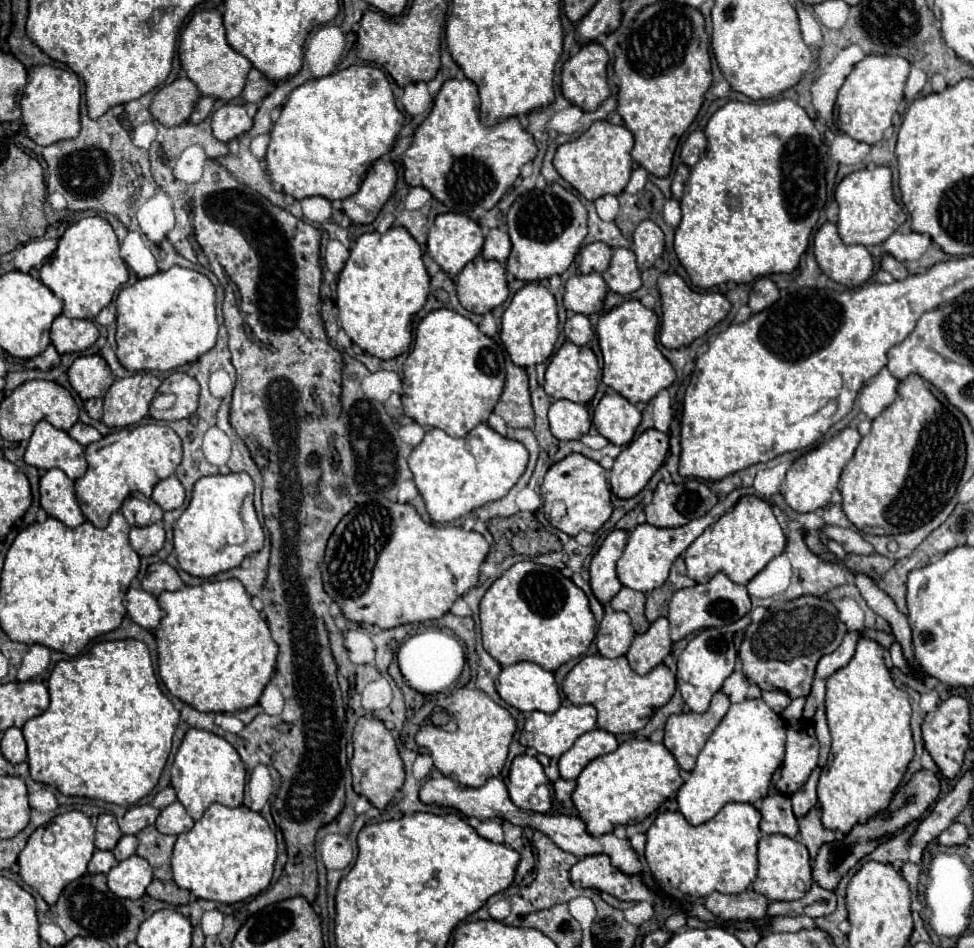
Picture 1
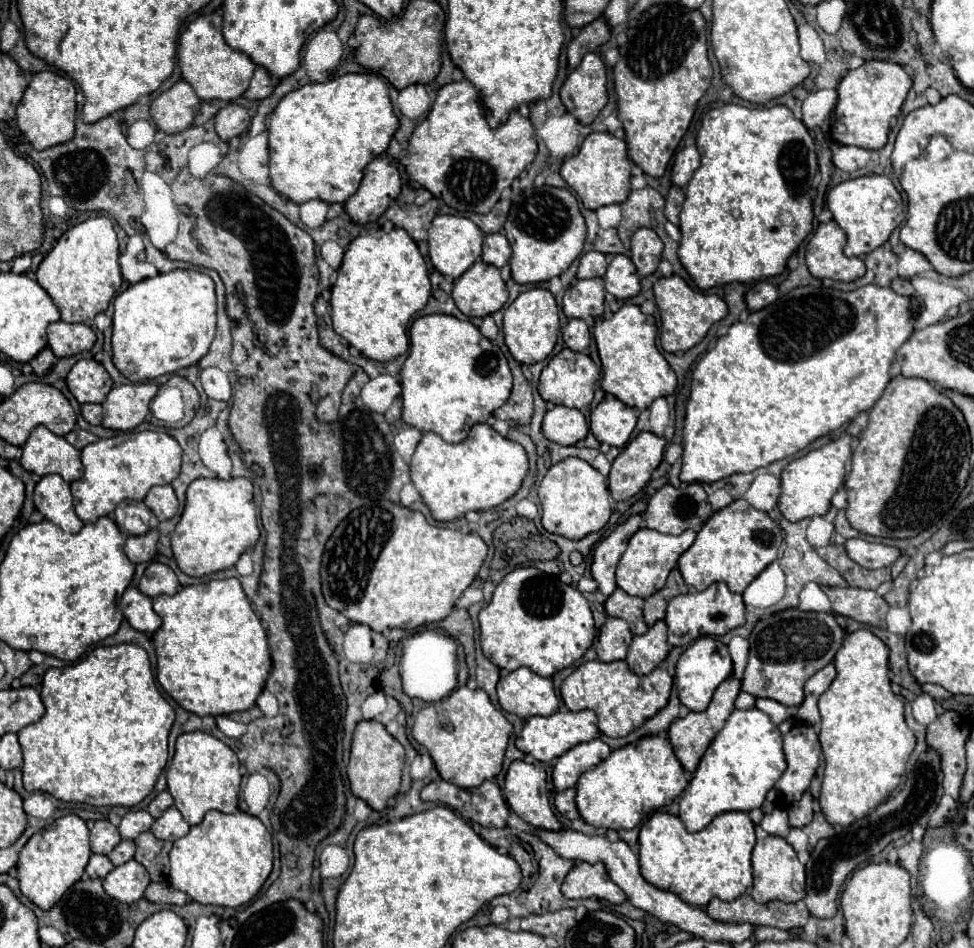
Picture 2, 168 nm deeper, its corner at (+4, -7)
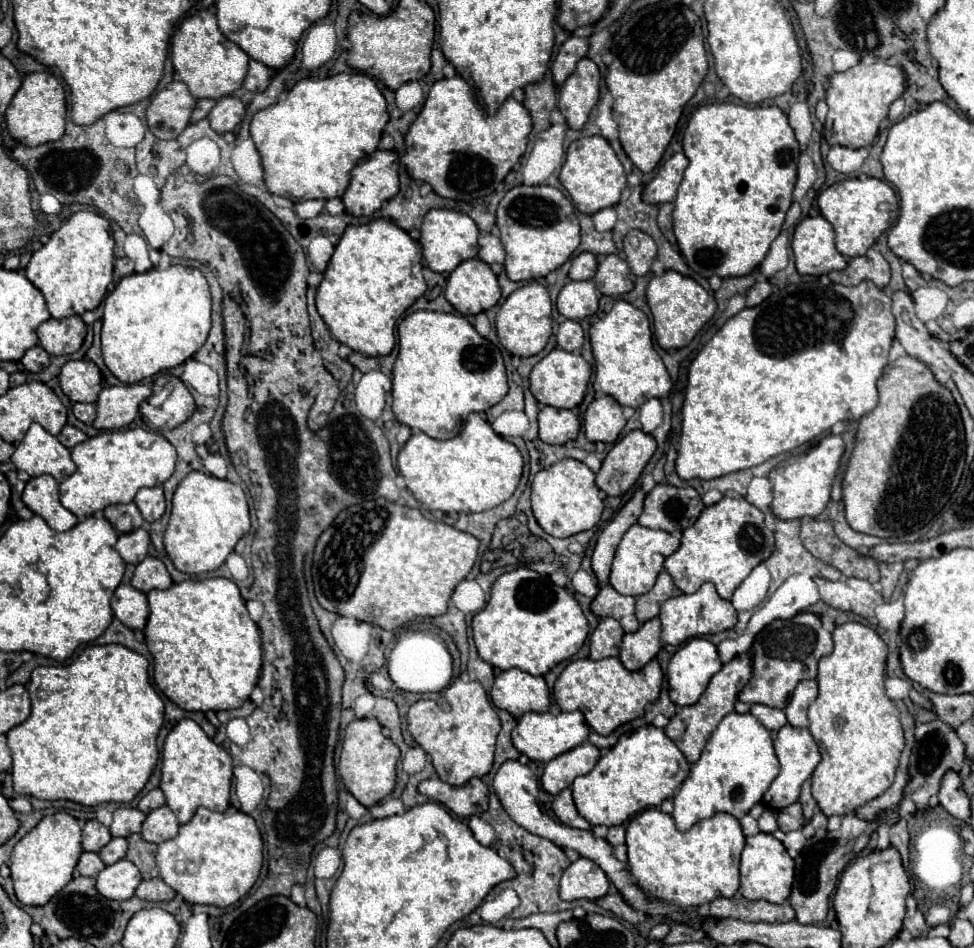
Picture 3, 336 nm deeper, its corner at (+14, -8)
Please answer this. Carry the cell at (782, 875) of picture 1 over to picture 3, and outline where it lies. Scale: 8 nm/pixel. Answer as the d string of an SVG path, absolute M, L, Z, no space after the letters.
M766 832L746 838L740 862L740 892L744 898L782 904L790 896L792 880L794 880L794 860L788 856L784 844L778 838Z

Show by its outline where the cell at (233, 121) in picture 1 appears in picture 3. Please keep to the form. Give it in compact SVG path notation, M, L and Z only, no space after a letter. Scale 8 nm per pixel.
M224 96L216 102L208 118L210 118L210 126L218 134L226 134L232 132L242 122L244 114L246 114L246 106L236 96Z

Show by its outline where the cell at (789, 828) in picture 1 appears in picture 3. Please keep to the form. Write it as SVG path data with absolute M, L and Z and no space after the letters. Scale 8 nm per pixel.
M766 808L764 814L762 814L760 820L758 820L758 826L760 826L762 832L768 832L768 834L776 832L776 830L778 830L778 822L776 822L776 814L774 814L774 810Z

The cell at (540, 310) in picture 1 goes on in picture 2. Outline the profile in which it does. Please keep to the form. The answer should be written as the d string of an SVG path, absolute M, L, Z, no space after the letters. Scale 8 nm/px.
M532 287L518 295L514 303L508 305L504 311L504 341L510 351L510 355L520 365L534 365L538 361L544 361L558 339L558 307L548 289Z

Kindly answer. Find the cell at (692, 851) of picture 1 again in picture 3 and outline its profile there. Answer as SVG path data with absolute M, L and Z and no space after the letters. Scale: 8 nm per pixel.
M646 808L628 822L626 846L628 846L628 866L638 886L670 906L696 908L722 896L732 898L740 886L738 866L740 866L740 854L744 848L744 834L742 834L740 822L730 814L714 814L712 818L706 818L694 824L690 830L680 832L674 826L674 818L670 814L656 808Z

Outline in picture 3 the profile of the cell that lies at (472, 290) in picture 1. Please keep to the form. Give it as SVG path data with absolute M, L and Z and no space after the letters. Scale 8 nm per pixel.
M470 258L460 262L448 276L446 300L462 316L474 316L496 306L500 300L500 286L488 264L480 258Z

